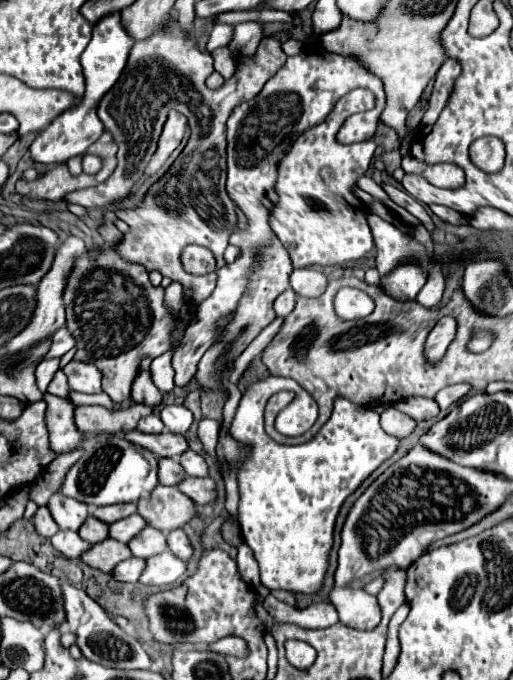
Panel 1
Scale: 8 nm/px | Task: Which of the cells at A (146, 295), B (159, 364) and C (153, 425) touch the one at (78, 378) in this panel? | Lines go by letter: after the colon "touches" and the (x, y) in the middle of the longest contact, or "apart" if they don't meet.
A: touches (96, 368)
B: apart
C: apart

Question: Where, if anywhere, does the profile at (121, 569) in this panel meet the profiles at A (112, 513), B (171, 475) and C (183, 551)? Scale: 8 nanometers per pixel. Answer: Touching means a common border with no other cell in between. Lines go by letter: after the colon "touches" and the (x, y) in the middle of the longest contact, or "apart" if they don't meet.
A: apart
B: apart
C: apart

